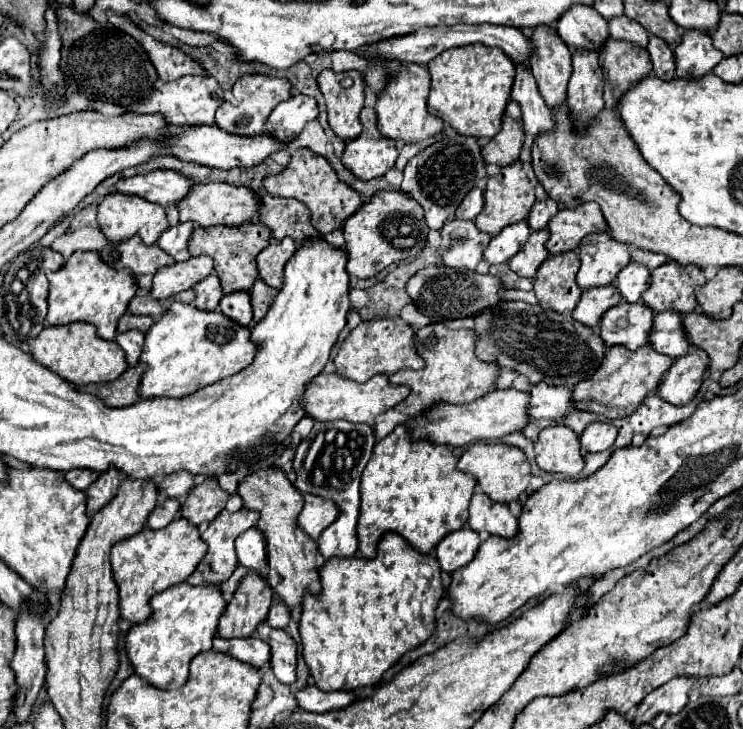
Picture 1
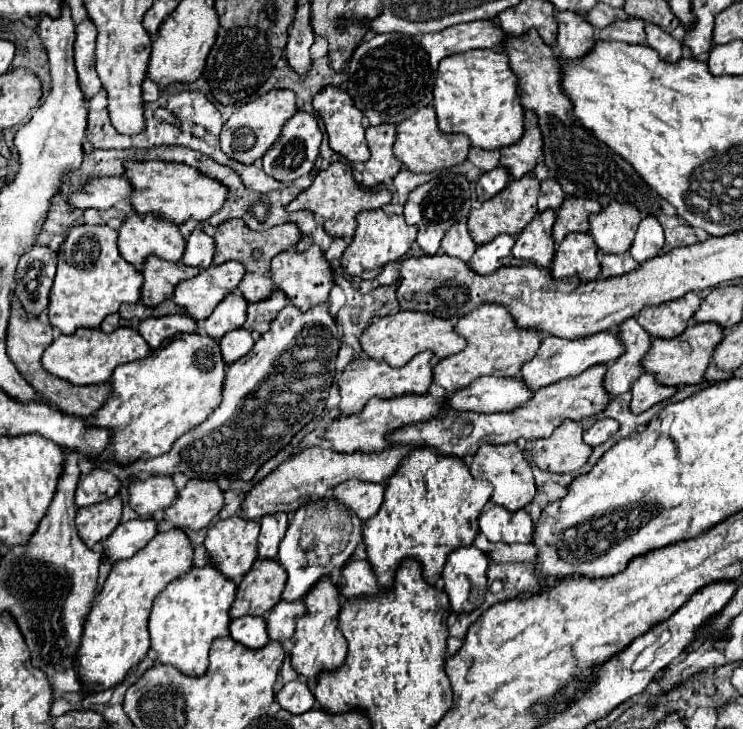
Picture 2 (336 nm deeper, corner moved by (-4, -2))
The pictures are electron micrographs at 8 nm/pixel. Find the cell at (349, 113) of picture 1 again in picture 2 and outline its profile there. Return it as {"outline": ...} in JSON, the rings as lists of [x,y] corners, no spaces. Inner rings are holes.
{"outline":[[[327,86],[323,92],[319,92],[313,100],[315,112],[323,118],[325,130],[329,136],[329,146],[333,152],[343,156],[349,162],[367,162],[369,160],[369,148],[365,140],[365,128],[363,128],[363,114],[353,106],[353,100],[347,92]]]}

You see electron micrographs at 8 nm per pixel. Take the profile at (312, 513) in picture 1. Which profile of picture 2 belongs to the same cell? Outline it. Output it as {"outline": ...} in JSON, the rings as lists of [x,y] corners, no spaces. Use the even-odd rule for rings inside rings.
{"outline":[[[349,478],[333,490],[333,496],[341,504],[351,508],[363,522],[379,512],[381,504],[383,504],[383,494],[385,494],[383,484],[363,482],[357,478]]]}

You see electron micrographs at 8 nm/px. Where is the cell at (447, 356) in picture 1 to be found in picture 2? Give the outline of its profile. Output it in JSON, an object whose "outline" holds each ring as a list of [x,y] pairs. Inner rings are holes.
{"outline":[[[481,306],[461,318],[455,324],[457,332],[467,338],[467,346],[443,360],[439,360],[433,368],[433,382],[443,386],[449,394],[469,386],[475,378],[481,376],[501,376],[501,378],[515,378],[523,366],[523,362],[531,360],[541,346],[541,338],[537,330],[519,330],[513,322],[513,316],[505,306]]]}

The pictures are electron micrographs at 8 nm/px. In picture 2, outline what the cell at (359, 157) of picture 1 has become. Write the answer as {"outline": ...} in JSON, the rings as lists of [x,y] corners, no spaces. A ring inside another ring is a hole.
{"outline":[[[393,124],[367,128],[367,144],[371,150],[371,158],[365,162],[365,170],[361,174],[361,184],[365,188],[377,186],[387,178],[393,178],[401,170],[401,162],[393,156],[395,136],[397,132]]]}

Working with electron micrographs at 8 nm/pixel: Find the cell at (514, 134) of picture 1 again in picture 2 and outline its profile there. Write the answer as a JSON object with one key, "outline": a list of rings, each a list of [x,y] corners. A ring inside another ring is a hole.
{"outline":[[[527,110],[525,112],[525,134],[523,138],[507,148],[501,148],[501,166],[505,166],[511,174],[511,178],[523,178],[527,172],[531,172],[541,158],[543,150],[543,138],[541,128],[537,126],[537,116]]]}

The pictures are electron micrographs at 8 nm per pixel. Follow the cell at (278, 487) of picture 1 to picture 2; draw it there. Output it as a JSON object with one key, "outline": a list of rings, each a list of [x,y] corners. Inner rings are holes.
{"outline":[[[323,578],[321,582],[317,582],[317,586],[313,586],[313,590],[309,590],[309,594],[303,598],[303,602],[307,604],[307,614],[297,620],[297,628],[291,638],[293,642],[291,666],[295,668],[297,674],[305,676],[307,680],[317,680],[321,672],[341,668],[347,658],[347,642],[337,626],[337,616],[341,610],[339,600],[341,600],[341,594],[337,586],[331,584],[329,578]]]}

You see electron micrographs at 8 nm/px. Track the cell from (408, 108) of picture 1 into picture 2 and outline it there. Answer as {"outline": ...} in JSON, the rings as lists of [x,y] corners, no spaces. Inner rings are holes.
{"outline":[[[425,106],[421,110],[417,110],[417,114],[413,114],[411,118],[407,118],[405,122],[401,122],[397,126],[397,142],[393,146],[393,152],[395,152],[395,158],[399,158],[411,172],[427,174],[427,172],[447,170],[451,166],[465,162],[469,148],[471,148],[469,138],[465,138],[461,134],[447,136],[447,134],[439,132],[433,106]]]}

